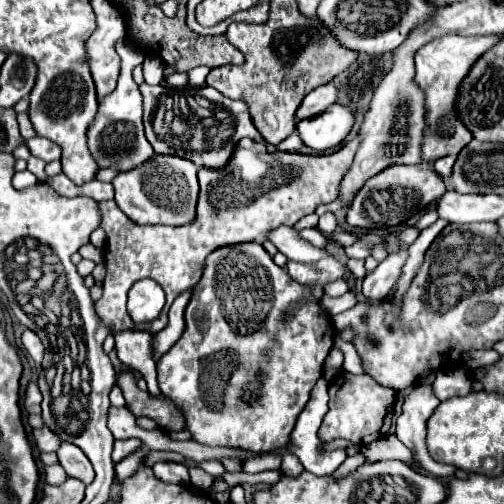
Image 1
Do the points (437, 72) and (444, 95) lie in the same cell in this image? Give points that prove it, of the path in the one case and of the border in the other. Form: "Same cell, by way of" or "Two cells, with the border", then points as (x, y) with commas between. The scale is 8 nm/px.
Same cell, by way of (439, 85)

